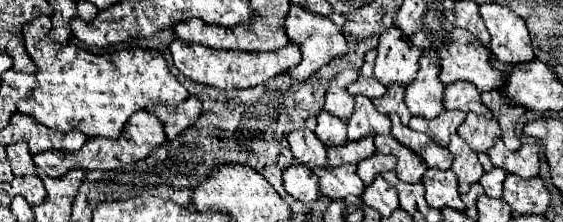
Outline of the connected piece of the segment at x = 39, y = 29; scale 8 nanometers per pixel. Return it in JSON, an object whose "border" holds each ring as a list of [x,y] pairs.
{"border":[[[38,16],[22,28],[24,46],[38,72],[38,88],[18,100],[18,112],[60,132],[78,130],[86,136],[118,138],[128,118],[150,104],[178,104],[186,100],[186,88],[170,74],[166,60],[156,50],[124,48],[94,54],[74,44],[56,44],[48,38],[50,18]]]}

